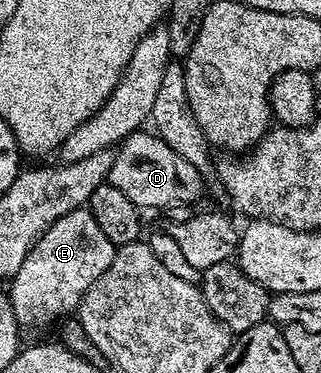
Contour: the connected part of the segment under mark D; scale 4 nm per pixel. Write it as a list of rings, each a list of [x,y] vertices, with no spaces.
[[[138,130],[122,140],[116,149],[114,164],[108,174],[108,183],[114,184],[139,210],[160,208],[166,210],[173,204],[192,205],[201,196],[205,184],[203,174],[187,158],[179,158],[167,142],[149,130]]]

